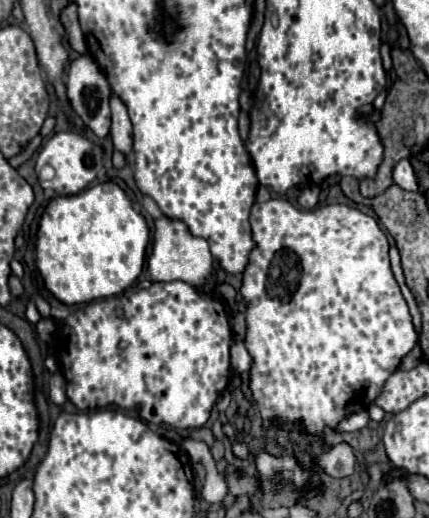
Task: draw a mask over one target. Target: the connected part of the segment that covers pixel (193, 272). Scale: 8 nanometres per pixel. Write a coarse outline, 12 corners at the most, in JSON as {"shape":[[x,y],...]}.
{"shape":[[155,219],[151,281],[213,281],[205,239],[179,219]]}

